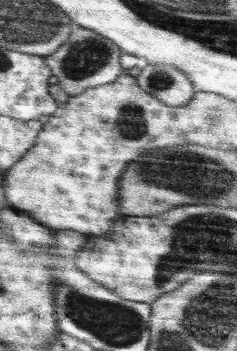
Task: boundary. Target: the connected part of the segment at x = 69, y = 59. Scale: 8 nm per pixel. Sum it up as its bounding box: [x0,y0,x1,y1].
[44,26,124,95]

